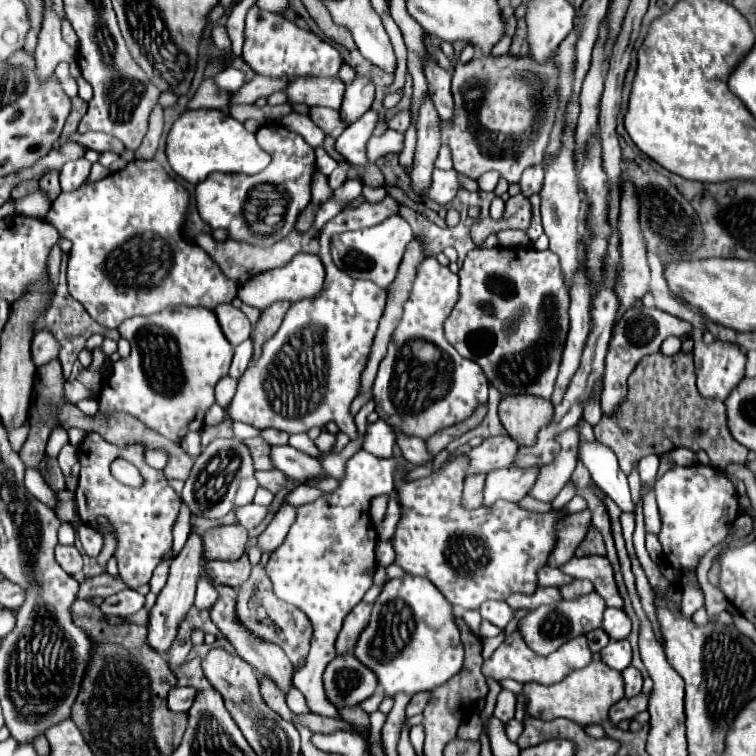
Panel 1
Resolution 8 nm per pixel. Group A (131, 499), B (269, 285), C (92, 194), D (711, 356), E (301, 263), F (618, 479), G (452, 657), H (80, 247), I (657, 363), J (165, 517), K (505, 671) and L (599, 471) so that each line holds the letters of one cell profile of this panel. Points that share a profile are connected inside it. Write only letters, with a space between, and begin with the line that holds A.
A J
B E
C H
D
F L
G
I
K

